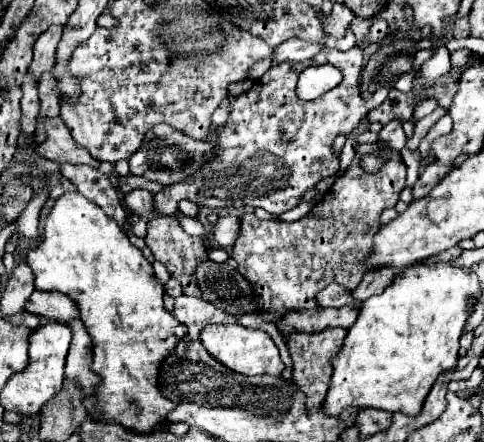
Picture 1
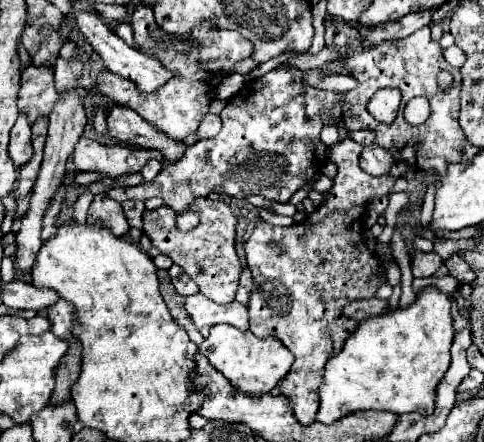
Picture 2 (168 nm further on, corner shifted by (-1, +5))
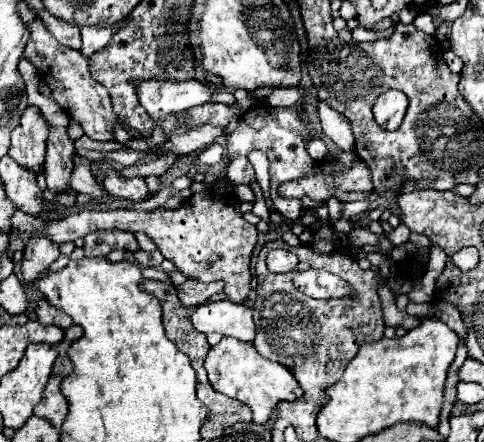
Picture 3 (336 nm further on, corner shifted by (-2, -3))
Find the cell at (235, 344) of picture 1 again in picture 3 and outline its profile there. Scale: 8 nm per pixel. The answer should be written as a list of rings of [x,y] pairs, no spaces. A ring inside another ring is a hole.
[[[222,338],[222,342],[208,352],[204,368],[216,392],[236,398],[250,406],[256,424],[266,424],[278,402],[282,400],[292,402],[302,396],[302,388],[298,386],[298,382],[294,380],[288,368],[284,368],[278,362],[262,358],[252,344],[244,344],[236,338]]]

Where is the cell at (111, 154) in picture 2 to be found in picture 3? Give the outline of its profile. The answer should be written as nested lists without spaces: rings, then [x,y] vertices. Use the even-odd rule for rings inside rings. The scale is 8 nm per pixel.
[[[116,170],[108,172],[108,178],[104,180],[104,186],[108,190],[108,194],[116,196],[116,198],[124,198],[124,200],[132,200],[132,202],[142,202],[148,198],[148,186],[144,178],[120,178]]]

